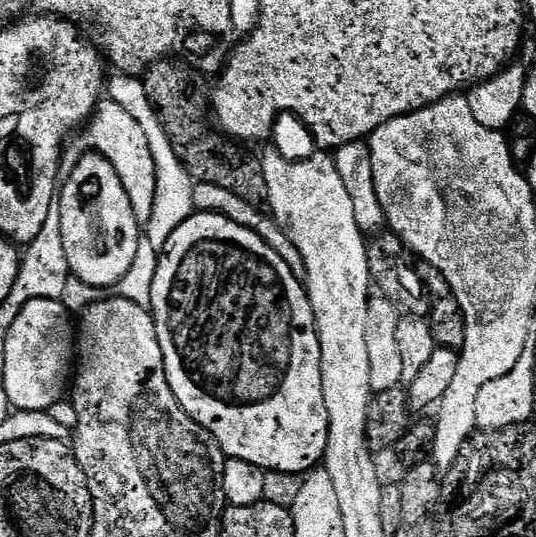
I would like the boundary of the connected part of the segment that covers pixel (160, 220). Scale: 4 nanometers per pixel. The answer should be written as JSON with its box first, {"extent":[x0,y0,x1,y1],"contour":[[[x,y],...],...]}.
{"extent":[107,74,195,252],"contour":[[[115,74],[107,82],[108,99],[119,104],[132,118],[137,120],[143,129],[149,143],[149,149],[155,164],[155,197],[153,198],[153,212],[149,222],[145,226],[145,235],[153,248],[161,252],[168,243],[169,236],[177,228],[190,218],[195,212],[195,180],[194,177],[183,166],[183,162],[176,156],[172,142],[168,138],[167,129],[160,122],[159,114],[152,108],[148,94],[145,92],[142,79],[134,75]]]}

